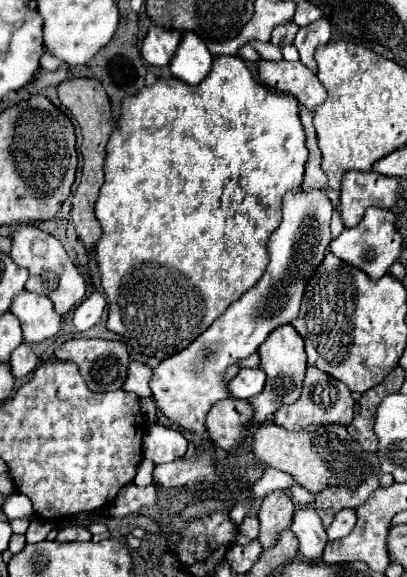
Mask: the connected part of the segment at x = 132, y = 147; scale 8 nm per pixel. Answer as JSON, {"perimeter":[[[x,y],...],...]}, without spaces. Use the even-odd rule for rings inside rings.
{"perimeter":[[[218,56],[214,58],[212,72],[198,86],[188,86],[180,80],[170,80],[166,84],[158,80],[154,86],[142,88],[136,96],[122,102],[122,118],[118,120],[118,130],[112,132],[106,146],[104,172],[106,180],[100,188],[100,196],[94,214],[102,226],[102,236],[94,246],[96,264],[100,270],[100,280],[104,294],[108,298],[108,322],[106,328],[126,338],[126,342],[146,356],[156,356],[160,360],[174,356],[194,342],[224,310],[236,302],[246,290],[250,290],[262,276],[268,264],[268,236],[280,226],[282,216],[282,196],[294,190],[304,180],[304,162],[308,150],[304,146],[304,130],[298,118],[298,102],[290,94],[276,96],[266,86],[252,78],[252,72],[238,56]]]}

